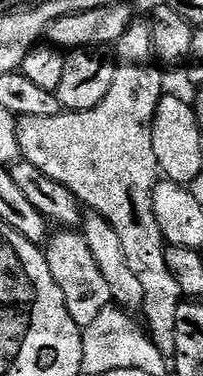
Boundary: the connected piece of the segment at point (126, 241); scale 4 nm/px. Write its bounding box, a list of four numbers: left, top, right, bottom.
[16,22,184,357]

